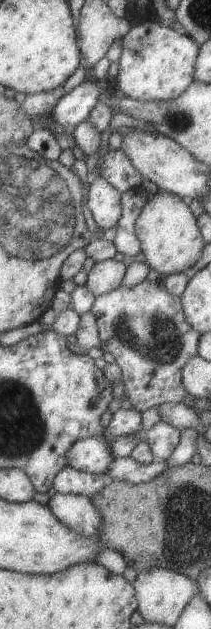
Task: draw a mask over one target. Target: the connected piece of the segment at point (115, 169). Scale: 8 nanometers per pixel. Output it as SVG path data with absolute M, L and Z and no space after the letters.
M122 149L109 151L104 156L100 174L121 193L142 187L146 180Z

